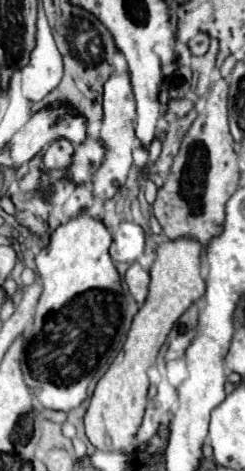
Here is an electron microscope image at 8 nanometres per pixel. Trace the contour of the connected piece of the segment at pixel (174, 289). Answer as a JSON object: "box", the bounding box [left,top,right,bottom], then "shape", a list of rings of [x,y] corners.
{"box":[83,239,203,453],"shape":[[[193,239],[165,241],[157,249],[157,259],[151,267],[151,285],[149,297],[145,305],[133,319],[127,341],[107,373],[99,379],[89,407],[83,415],[85,435],[91,445],[99,451],[117,451],[117,453],[133,453],[135,451],[135,435],[141,427],[145,407],[147,407],[147,391],[149,377],[147,369],[155,363],[161,345],[165,343],[175,321],[203,295],[203,273],[201,273],[201,245]]]}

